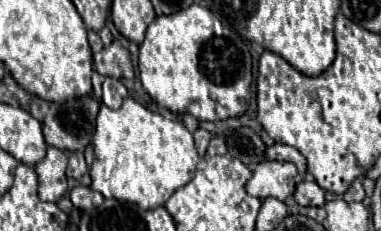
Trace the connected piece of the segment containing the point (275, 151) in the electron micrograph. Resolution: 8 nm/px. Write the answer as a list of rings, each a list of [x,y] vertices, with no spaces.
[[[275,143],[275,145],[267,147],[267,159],[271,159],[271,161],[293,161],[297,165],[299,175],[307,175],[307,159],[295,147]]]

